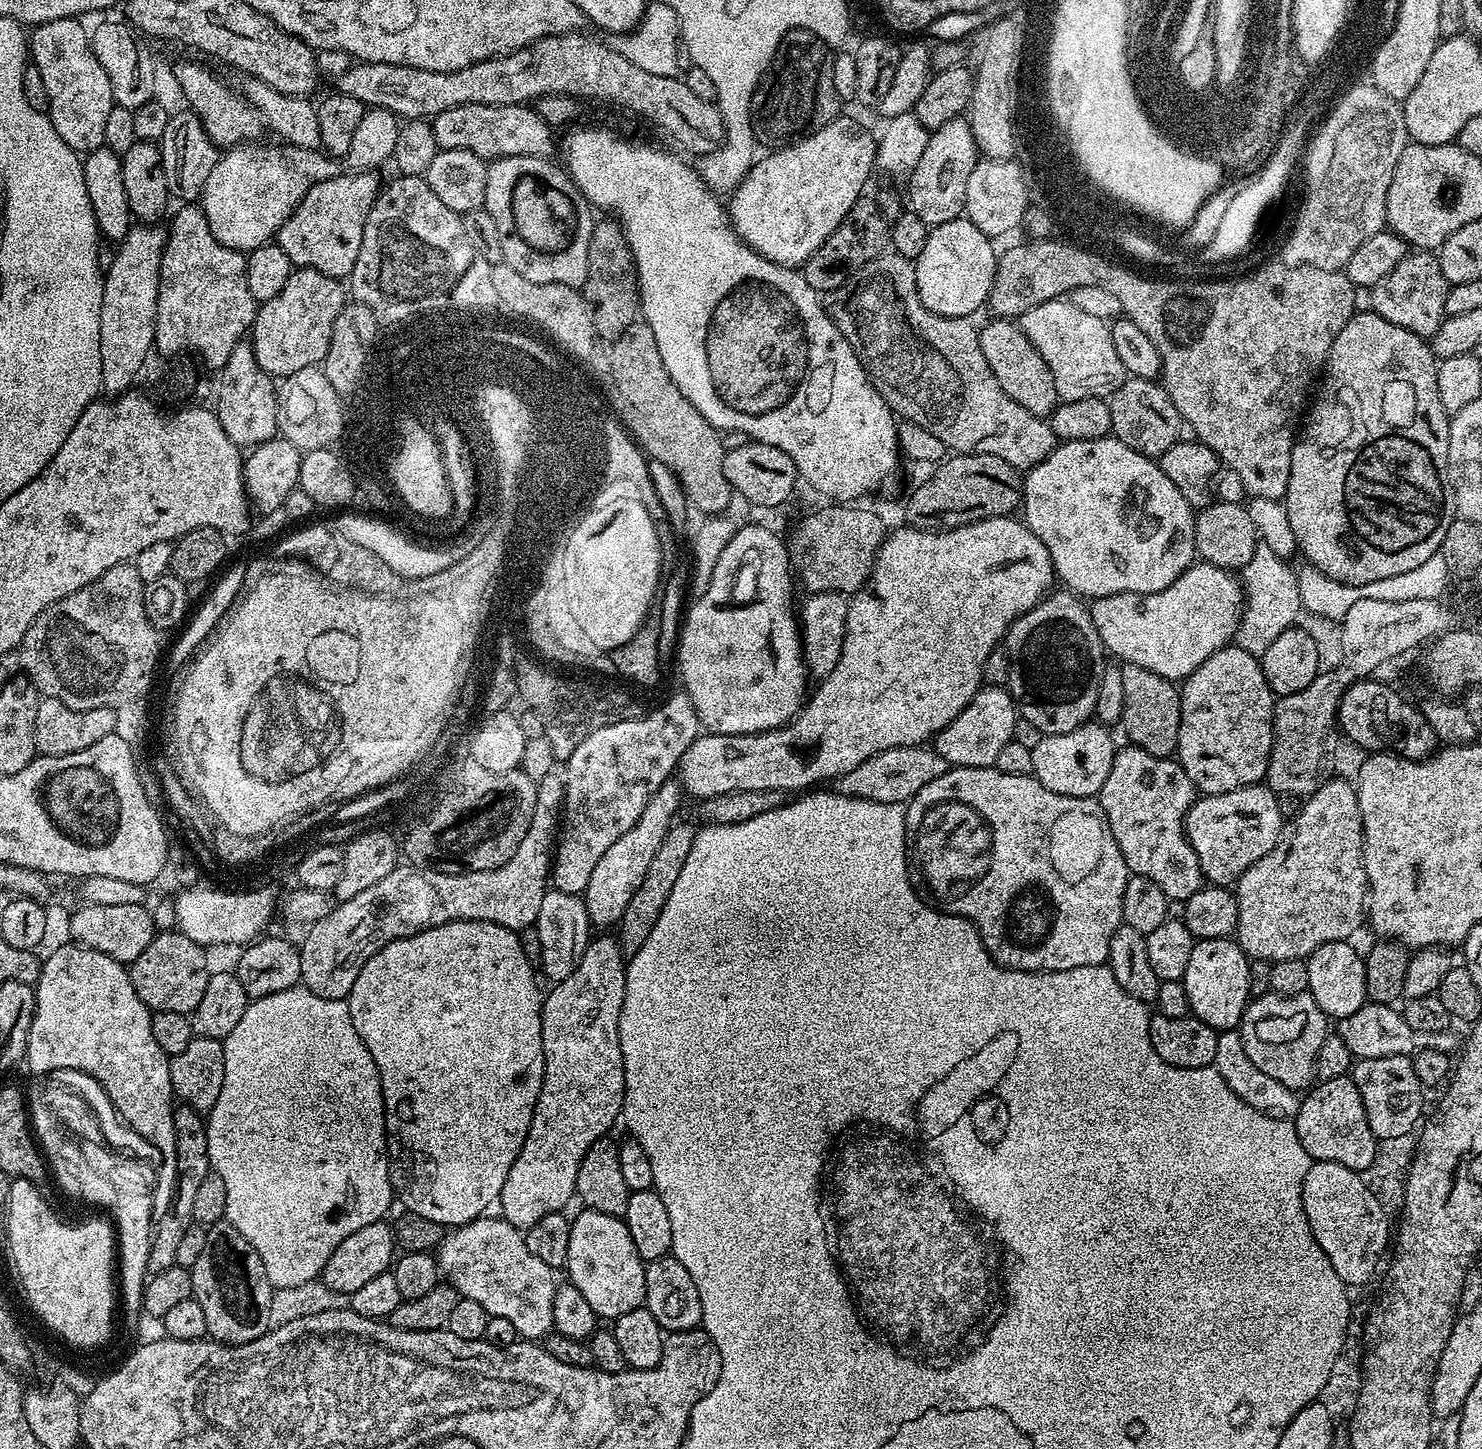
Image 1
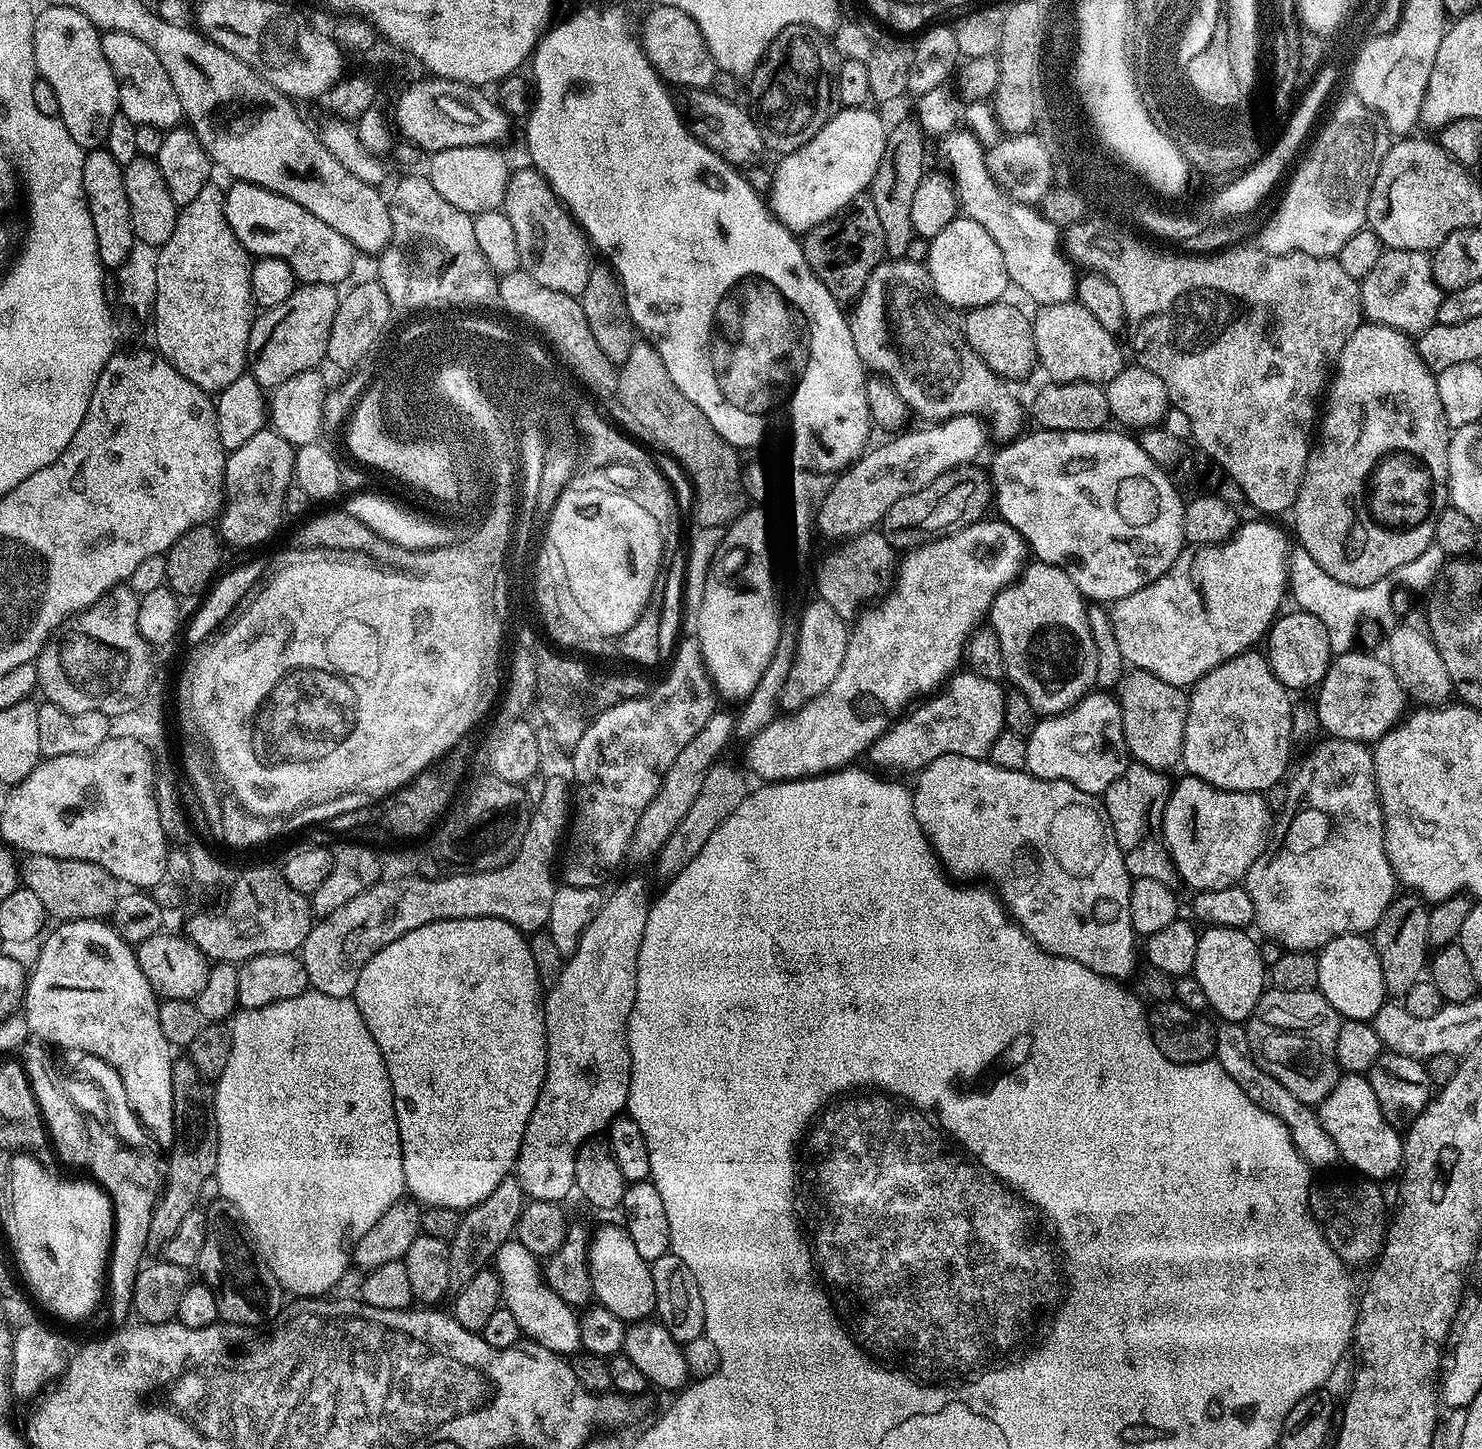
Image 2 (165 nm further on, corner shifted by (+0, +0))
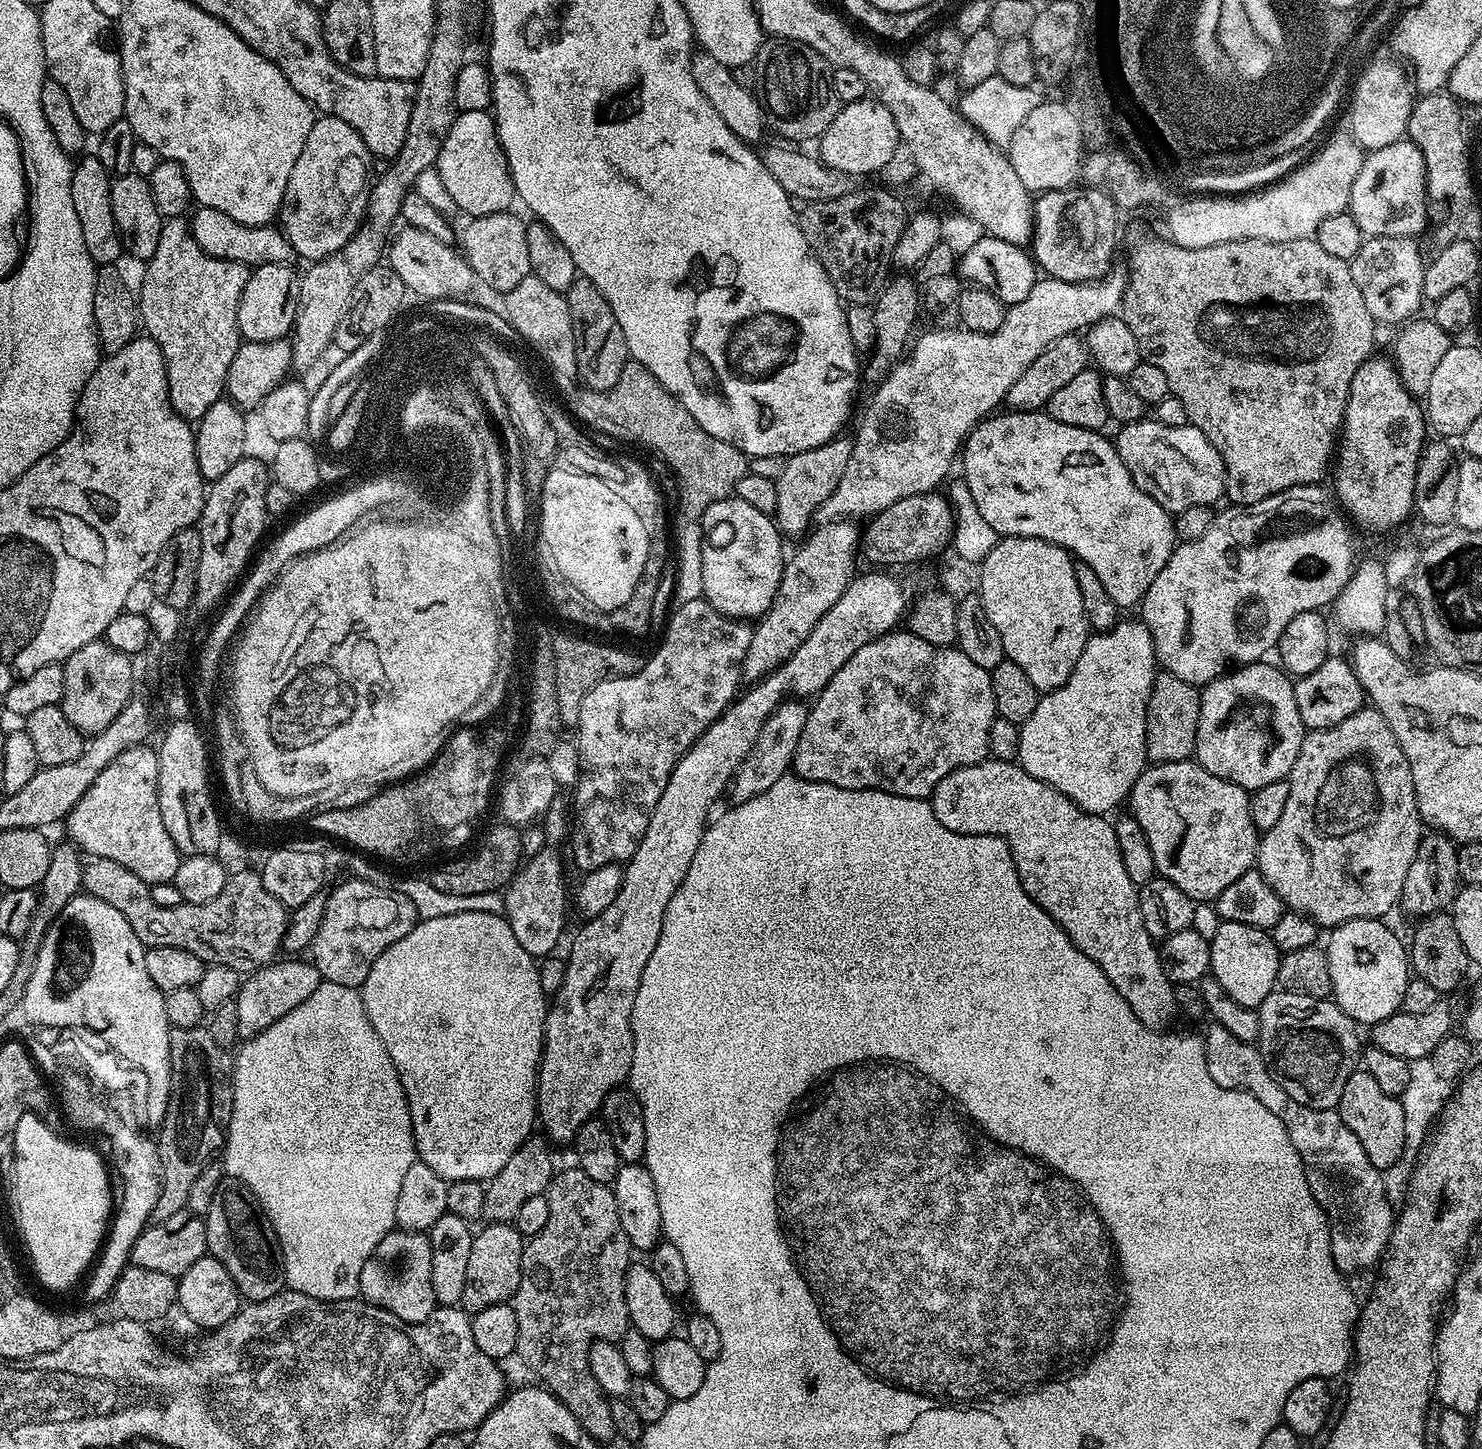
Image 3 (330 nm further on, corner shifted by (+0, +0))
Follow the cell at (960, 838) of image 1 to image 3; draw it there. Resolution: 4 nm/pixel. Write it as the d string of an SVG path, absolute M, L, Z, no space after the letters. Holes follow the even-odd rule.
M991 758L946 774L932 791L930 803L938 822L942 822L946 830L975 836L1001 836L1010 846L1026 894L1030 894L1030 898L1038 902L1038 906L1042 906L1062 930L1066 930L1077 950L1098 962L1114 990L1118 990L1118 994L1126 998L1130 1010L1134 1010L1138 1022L1157 1030L1169 1027L1168 1023L1178 1016L1174 986L1162 970L1157 941L1142 922L1138 885L1130 882L1130 874L1126 874L1126 866L1122 866L1122 854L1118 850L1118 838L1111 819L1108 821L1103 815L1083 812L1074 801L1066 798L1066 794L1026 774L1019 763Z

